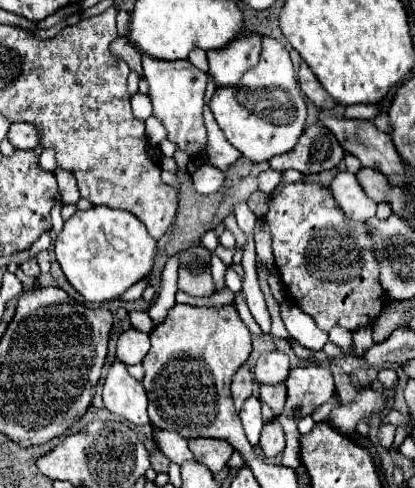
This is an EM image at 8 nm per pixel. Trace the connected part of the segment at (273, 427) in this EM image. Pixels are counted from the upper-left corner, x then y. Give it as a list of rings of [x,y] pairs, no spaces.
[[[272,419],[270,423],[264,425],[262,437],[260,437],[260,449],[262,449],[262,455],[266,459],[272,459],[278,453],[282,453],[282,449],[284,449],[284,433],[282,433],[282,427],[278,425],[276,419]]]

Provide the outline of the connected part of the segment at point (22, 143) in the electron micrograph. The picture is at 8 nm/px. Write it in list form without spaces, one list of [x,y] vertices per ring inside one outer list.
[[[12,123],[6,133],[6,139],[14,145],[14,149],[28,151],[38,145],[38,131],[30,123]]]

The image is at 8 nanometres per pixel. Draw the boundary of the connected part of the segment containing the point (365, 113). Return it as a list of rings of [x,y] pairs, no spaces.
[[[352,105],[345,109],[345,117],[348,119],[372,120],[380,111],[376,105]]]

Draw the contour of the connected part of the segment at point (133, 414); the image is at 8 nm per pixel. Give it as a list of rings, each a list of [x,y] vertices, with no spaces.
[[[122,361],[112,363],[102,389],[102,399],[110,413],[126,417],[134,425],[146,425],[150,421],[146,413],[146,391],[140,381],[128,375],[126,365]]]

